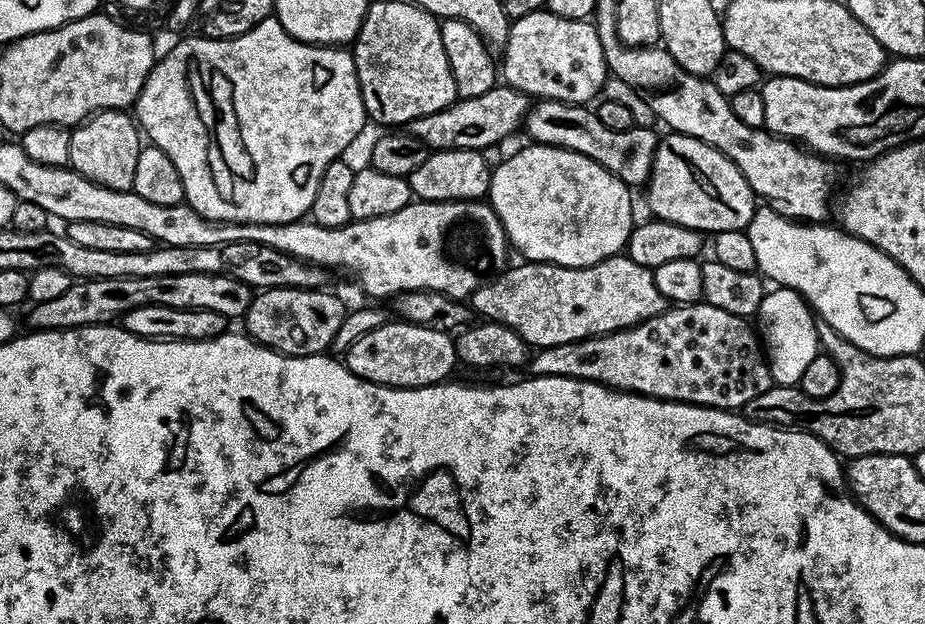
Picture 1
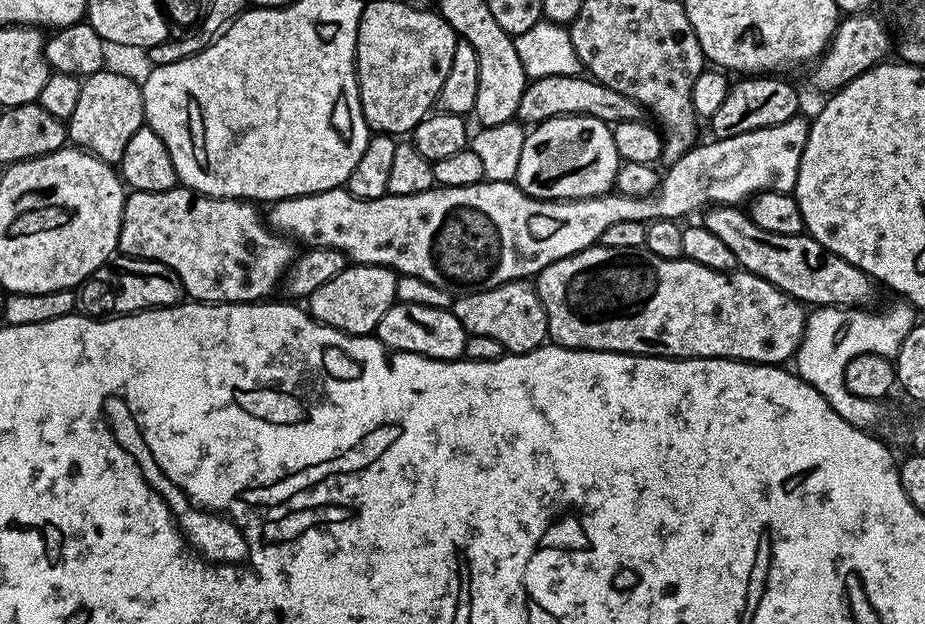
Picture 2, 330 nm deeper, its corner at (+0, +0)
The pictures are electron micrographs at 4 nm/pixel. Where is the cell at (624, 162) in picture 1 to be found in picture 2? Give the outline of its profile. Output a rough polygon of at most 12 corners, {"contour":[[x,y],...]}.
{"contour":[[743,207],[702,223],[805,306],[871,305],[877,285],[807,234],[762,230]]}

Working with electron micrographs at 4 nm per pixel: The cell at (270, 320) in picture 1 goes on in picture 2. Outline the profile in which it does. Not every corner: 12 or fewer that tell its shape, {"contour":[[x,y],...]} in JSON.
{"contour":[[353,263],[306,311],[351,336],[375,333],[397,303],[397,272]]}

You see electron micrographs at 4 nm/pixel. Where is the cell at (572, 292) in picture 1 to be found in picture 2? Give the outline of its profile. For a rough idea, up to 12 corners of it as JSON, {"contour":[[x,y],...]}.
{"contour":[[593,246],[534,280],[553,345],[783,365],[753,272]]}

